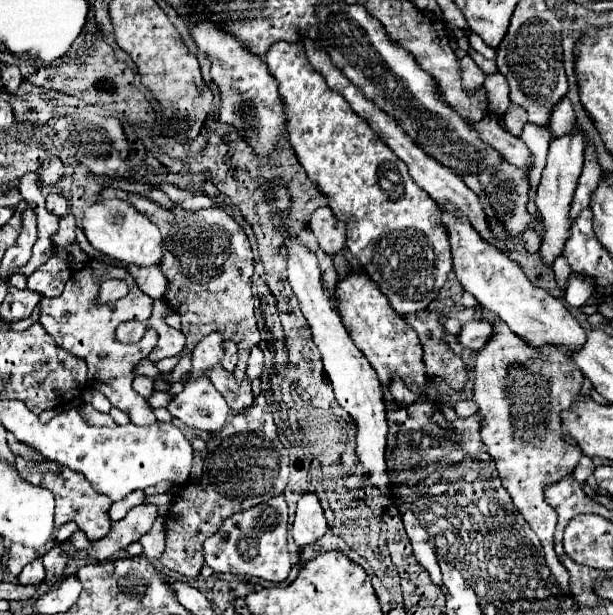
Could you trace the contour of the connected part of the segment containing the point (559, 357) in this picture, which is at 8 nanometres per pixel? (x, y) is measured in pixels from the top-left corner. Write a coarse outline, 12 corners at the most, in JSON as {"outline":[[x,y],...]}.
{"outline":[[483,309],[475,361],[481,439],[537,533],[553,577],[557,515],[543,487],[583,457],[561,411],[583,373],[537,353]]}

